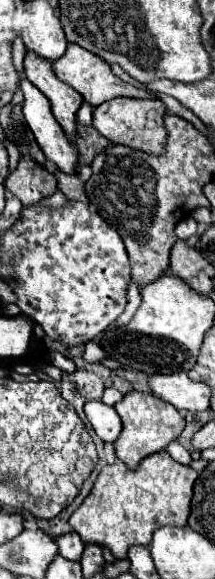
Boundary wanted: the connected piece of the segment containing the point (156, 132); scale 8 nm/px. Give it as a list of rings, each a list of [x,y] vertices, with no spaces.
[[[114,98],[100,104],[94,110],[94,128],[114,144],[126,144],[132,148],[142,148],[152,154],[160,154],[164,146],[164,126],[162,126],[164,112],[166,108],[160,100]]]

